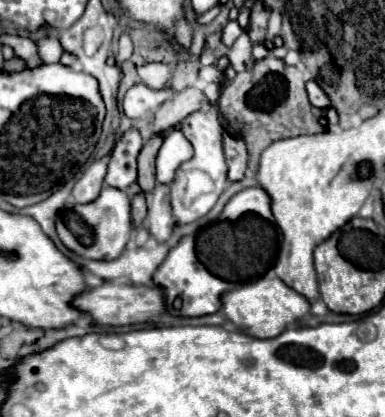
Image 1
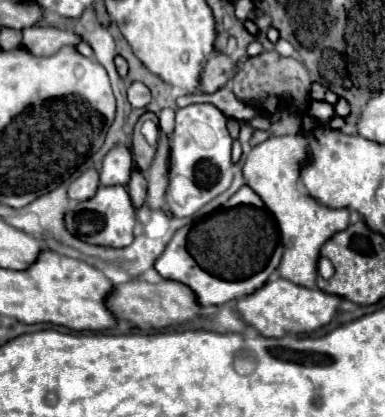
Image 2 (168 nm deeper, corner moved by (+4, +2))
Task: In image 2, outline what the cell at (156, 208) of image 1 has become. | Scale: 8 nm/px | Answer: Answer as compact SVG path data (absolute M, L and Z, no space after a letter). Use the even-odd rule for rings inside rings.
M162 132L158 140L158 150L152 160L152 168L144 172L148 180L148 206L152 210L164 208L164 192L168 186L168 156L170 156L170 140Z

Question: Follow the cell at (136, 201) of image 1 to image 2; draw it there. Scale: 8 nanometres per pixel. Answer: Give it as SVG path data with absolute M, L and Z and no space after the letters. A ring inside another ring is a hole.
M136 168L136 170L132 172L132 178L130 178L128 186L126 186L126 190L128 190L130 198L132 198L132 204L134 204L136 208L140 208L140 206L144 204L144 200L146 200L146 186L148 186L148 182L146 182L144 174Z

